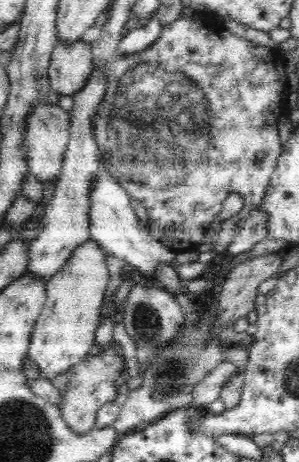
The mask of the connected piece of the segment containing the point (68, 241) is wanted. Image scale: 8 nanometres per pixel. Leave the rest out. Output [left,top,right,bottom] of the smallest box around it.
[27,66,106,282]

